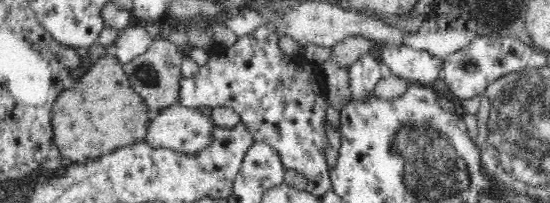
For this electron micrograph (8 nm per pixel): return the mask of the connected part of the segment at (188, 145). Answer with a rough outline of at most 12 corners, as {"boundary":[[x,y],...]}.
{"boundary":[[176,103],[161,109],[147,144],[196,152],[214,122]]}

